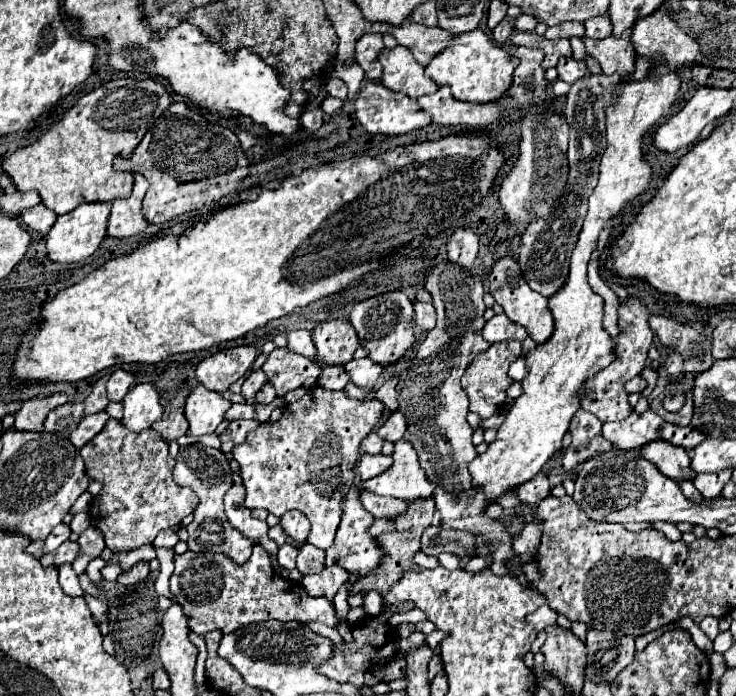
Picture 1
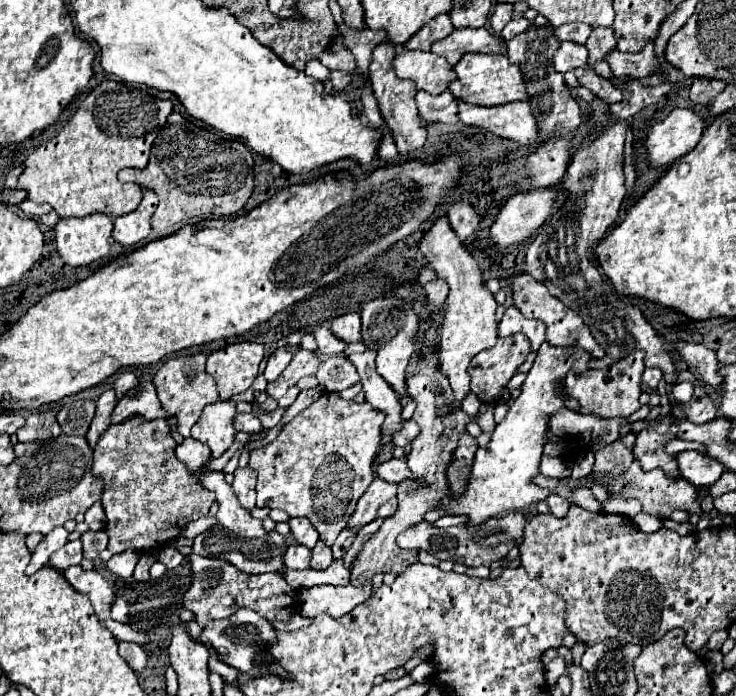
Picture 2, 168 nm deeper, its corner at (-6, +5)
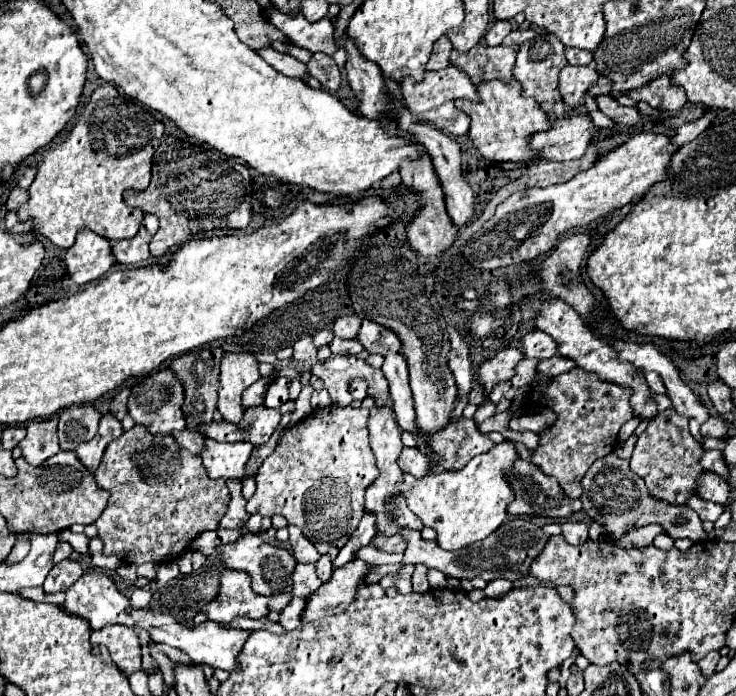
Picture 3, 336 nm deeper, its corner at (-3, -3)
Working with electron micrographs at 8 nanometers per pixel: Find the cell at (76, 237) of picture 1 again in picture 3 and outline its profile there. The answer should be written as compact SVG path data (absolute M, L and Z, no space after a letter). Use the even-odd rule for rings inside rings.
M82 228L76 242L66 250L66 268L76 284L100 280L114 264L112 246L108 238L100 238L88 228Z

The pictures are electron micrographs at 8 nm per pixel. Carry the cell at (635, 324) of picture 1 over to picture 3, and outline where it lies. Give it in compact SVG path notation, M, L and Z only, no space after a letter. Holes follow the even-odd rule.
M580 368L552 378L550 386L546 388L546 398L554 400L552 410L558 418L548 430L540 432L540 446L532 452L532 456L534 464L544 474L554 476L560 482L566 496L580 498L580 480L588 472L592 462L604 458L616 448L620 426L634 416L630 396L630 388L600 380L594 374L588 374Z

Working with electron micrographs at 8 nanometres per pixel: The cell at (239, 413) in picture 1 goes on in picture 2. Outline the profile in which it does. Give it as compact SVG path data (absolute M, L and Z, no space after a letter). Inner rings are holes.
M253 404L253 414L261 420L263 428L267 428L267 430L269 430L269 428L273 428L273 426L277 426L277 422L279 422L279 420L281 420L281 416L283 416L283 412L285 412L285 408L281 408L281 406L279 406L279 408L277 408L275 412L271 412L271 414L261 414L261 412L259 412L259 408Z

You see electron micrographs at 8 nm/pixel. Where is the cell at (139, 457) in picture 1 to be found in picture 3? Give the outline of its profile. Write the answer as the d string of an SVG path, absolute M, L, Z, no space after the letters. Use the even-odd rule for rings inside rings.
M134 426L124 432L120 438L112 440L104 450L102 462L94 472L96 484L110 492L108 506L102 516L94 522L98 528L98 536L104 542L104 554L118 556L126 564L144 564L144 562L170 562L178 558L188 544L204 530L216 530L220 518L224 516L230 492L226 488L224 478L210 478L200 462L200 456L194 456L180 448L172 436L154 436L144 430L144 426Z

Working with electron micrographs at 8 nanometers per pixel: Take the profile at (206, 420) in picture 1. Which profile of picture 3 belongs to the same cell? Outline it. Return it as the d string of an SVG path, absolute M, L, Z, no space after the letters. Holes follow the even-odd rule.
M204 438L202 460L210 478L242 478L244 466L250 458L250 442L216 442Z

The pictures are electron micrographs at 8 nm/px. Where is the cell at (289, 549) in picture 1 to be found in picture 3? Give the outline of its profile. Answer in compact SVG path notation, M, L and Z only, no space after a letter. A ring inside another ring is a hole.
M296 564L292 572L292 592L296 596L310 596L318 590L322 580L316 576L314 564Z

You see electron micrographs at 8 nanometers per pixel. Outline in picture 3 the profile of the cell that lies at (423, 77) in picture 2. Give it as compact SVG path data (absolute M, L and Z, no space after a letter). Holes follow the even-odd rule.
M448 66L436 72L424 72L424 80L416 82L406 76L400 82L404 104L412 114L438 108L440 104L456 98L476 100L476 86L456 66Z

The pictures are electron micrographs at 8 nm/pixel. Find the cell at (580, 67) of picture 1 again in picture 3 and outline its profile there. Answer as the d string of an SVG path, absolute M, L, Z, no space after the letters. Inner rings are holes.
M596 96L596 104L614 122L632 126L640 120L640 114L634 106L620 106L612 96Z

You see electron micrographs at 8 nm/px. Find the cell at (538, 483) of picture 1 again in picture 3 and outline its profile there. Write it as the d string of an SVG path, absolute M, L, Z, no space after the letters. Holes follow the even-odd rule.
M568 520L562 524L562 536L572 544L580 544L580 542L584 542L584 538L588 538L588 524Z

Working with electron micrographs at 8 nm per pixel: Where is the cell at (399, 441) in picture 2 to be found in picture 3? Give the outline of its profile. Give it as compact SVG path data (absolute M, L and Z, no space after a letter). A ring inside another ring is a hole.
M402 448L402 454L398 458L398 466L402 468L402 472L408 472L416 478L426 476L428 472L428 456L422 454L418 448Z

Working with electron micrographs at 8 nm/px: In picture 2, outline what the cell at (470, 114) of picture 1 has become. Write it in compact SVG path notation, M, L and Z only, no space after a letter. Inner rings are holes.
M459 100L459 120L469 126L485 128L501 138L519 142L523 146L533 146L547 140L539 134L537 120L527 102L511 102L505 106L483 108L469 106Z

